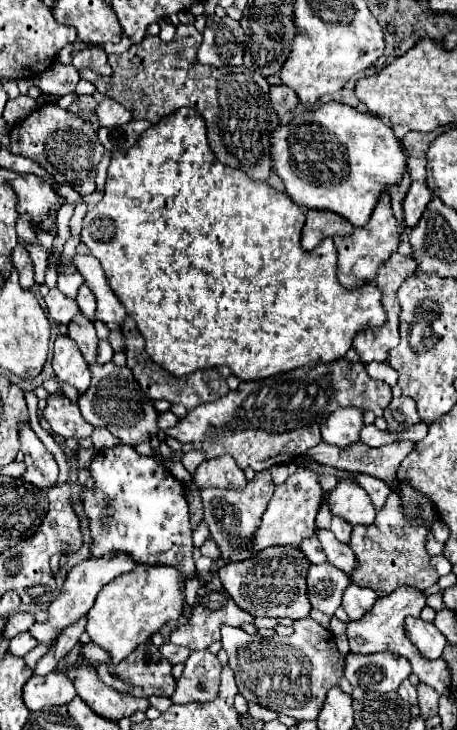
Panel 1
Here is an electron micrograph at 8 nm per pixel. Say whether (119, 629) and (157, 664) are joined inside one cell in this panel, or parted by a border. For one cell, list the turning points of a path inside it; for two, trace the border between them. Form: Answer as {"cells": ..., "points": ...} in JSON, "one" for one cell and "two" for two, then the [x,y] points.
{"cells":"two","points":[[91,641],[101,645],[103,649],[111,653],[114,664],[119,664],[136,649],[136,646],[150,640]]}

